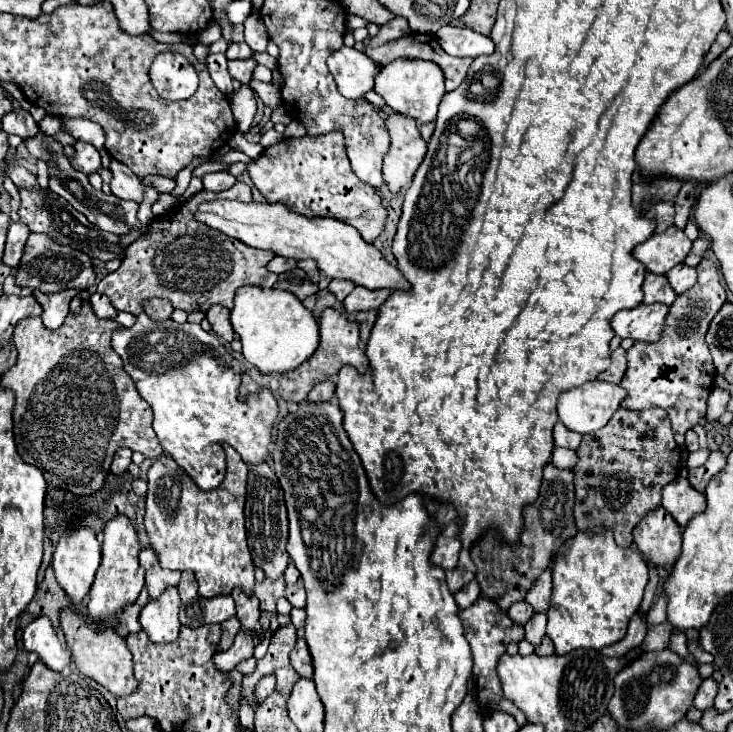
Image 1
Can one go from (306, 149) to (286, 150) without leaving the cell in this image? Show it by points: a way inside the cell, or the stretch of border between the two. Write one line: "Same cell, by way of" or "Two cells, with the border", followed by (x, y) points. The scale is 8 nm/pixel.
Same cell, by way of (296, 148)

